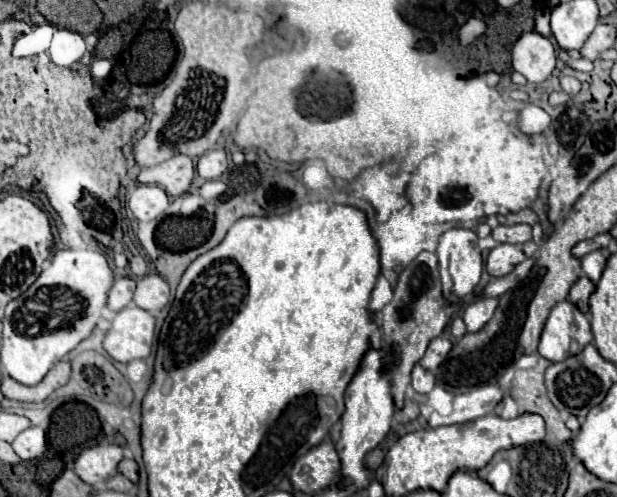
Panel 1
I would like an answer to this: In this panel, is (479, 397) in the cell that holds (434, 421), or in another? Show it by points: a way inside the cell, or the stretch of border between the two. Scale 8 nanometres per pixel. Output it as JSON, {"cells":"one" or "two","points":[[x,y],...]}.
{"cells":"one","points":[[463,417]]}

